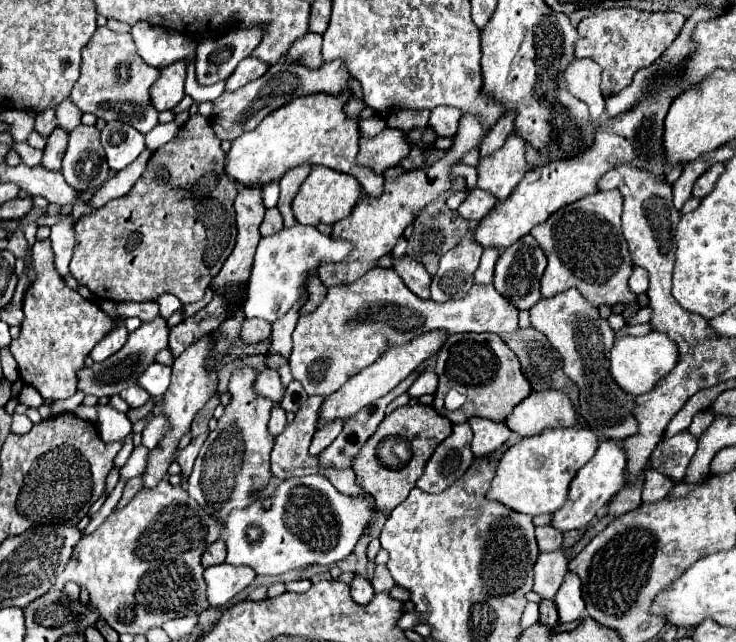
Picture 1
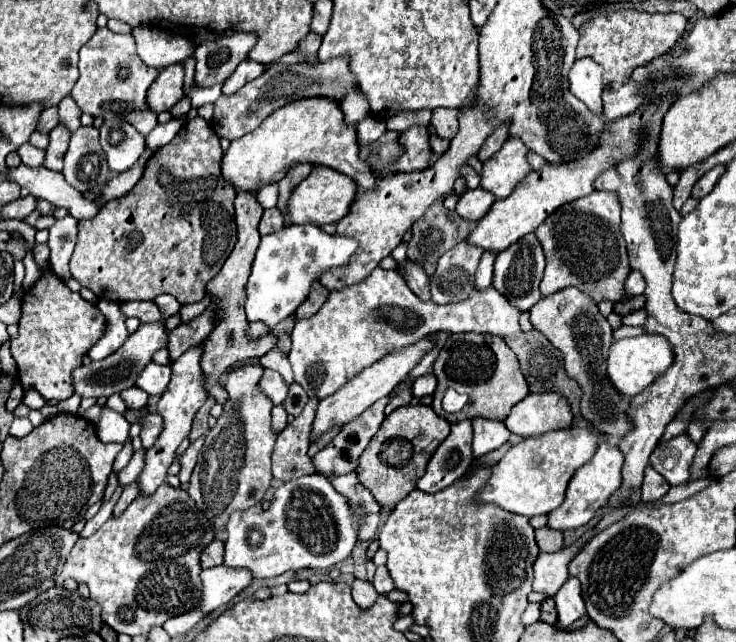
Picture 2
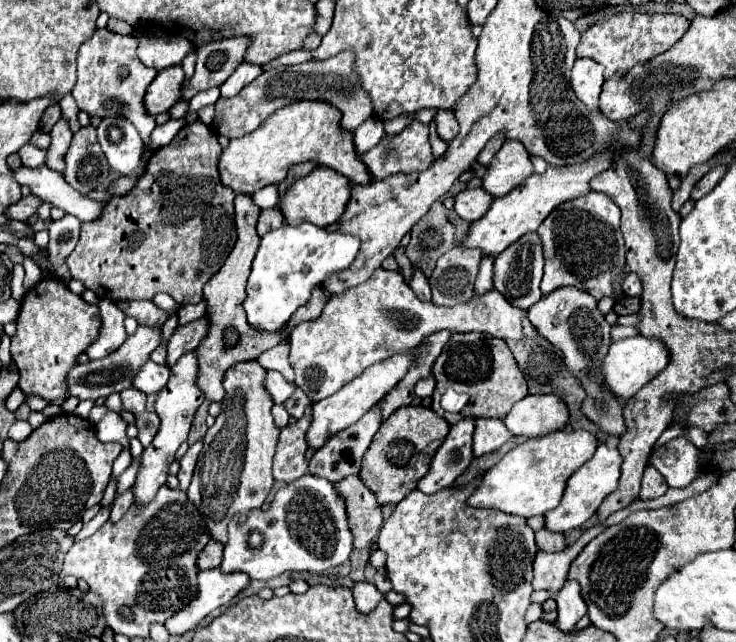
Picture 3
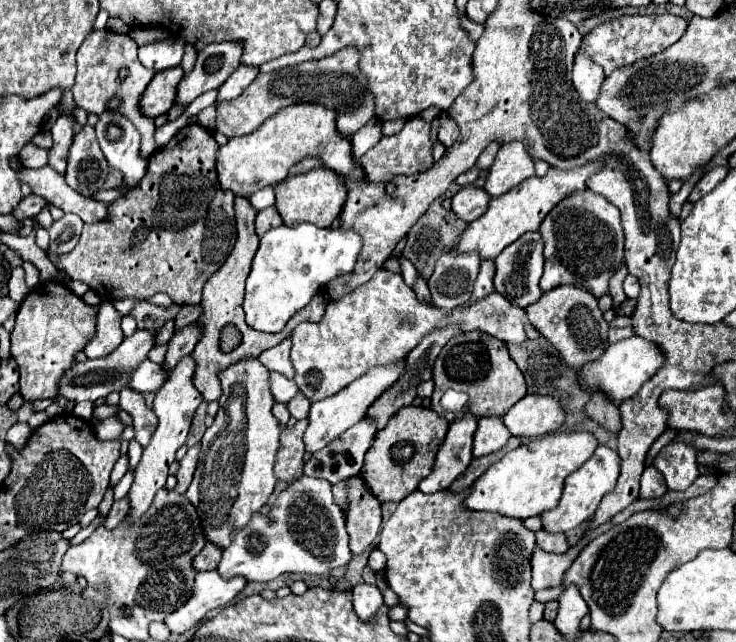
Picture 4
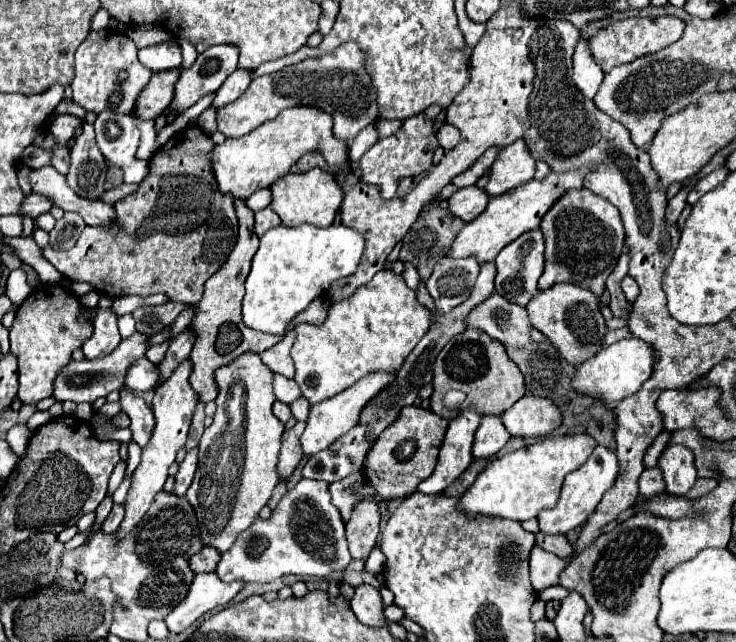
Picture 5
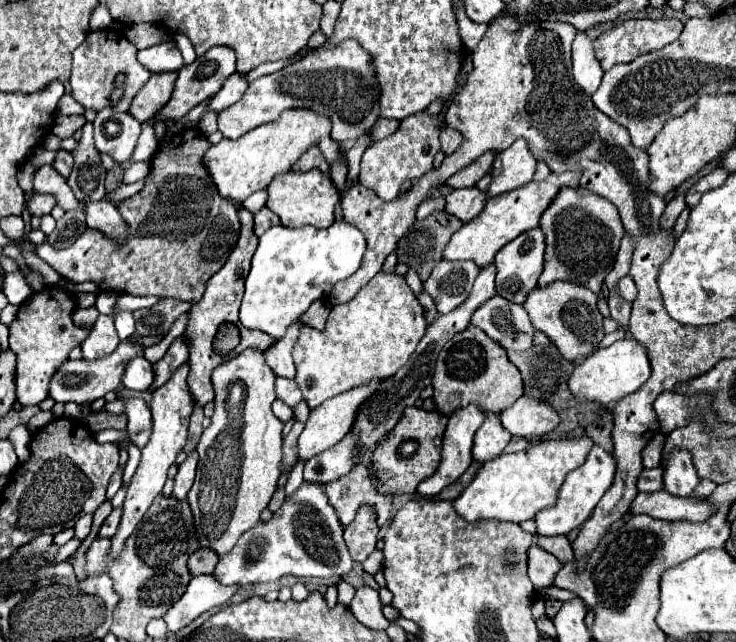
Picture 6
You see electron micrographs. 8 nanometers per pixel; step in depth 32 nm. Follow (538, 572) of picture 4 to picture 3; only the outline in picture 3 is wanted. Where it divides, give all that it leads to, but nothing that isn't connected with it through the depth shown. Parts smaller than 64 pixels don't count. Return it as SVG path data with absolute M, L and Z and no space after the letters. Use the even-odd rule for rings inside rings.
M602 526L588 528L574 544L566 546L562 552L556 552L556 554L538 552L536 560L534 560L534 580L532 580L534 590L558 592L564 586L564 582L568 580L568 566L570 566L570 562L602 530L604 530Z

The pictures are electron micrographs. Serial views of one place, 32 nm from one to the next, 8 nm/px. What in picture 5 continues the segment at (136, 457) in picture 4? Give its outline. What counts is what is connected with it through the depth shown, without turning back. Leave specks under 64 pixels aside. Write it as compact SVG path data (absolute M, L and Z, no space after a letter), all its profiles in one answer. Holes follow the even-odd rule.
M130 441L128 444L128 459L127 459L127 468L125 476L132 476L134 470L137 468L140 463L142 455L142 448L138 446L134 441Z

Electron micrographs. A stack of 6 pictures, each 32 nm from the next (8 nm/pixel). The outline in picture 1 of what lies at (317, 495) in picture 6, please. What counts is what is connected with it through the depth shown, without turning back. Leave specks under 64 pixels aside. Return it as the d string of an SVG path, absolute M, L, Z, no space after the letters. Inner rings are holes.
M300 476L300 478L288 478L274 490L274 502L270 508L262 508L260 500L254 500L250 506L242 510L232 510L226 518L226 548L228 556L226 562L240 566L252 566L256 574L284 574L292 568L304 568L308 564L336 564L338 560L344 560L364 534L364 528L368 528L374 508L368 504L366 496L348 496L338 492L328 478L324 476Z

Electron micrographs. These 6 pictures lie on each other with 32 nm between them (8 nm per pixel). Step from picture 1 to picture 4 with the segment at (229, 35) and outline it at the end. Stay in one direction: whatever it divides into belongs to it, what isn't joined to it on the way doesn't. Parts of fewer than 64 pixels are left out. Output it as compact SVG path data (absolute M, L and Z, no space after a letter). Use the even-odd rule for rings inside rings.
M238 40L214 42L198 52L196 66L190 74L184 74L178 86L176 104L188 106L196 96L212 88L220 88L226 78L240 66L244 46Z

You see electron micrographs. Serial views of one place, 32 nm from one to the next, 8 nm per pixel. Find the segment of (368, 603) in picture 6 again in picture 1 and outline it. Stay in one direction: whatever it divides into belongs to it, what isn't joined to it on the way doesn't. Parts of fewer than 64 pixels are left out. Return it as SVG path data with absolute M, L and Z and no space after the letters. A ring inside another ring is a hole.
M360 574L354 576L350 588L352 588L352 598L358 604L368 604L368 600L372 600L372 596L374 596L374 588L372 588L370 580L362 578Z

